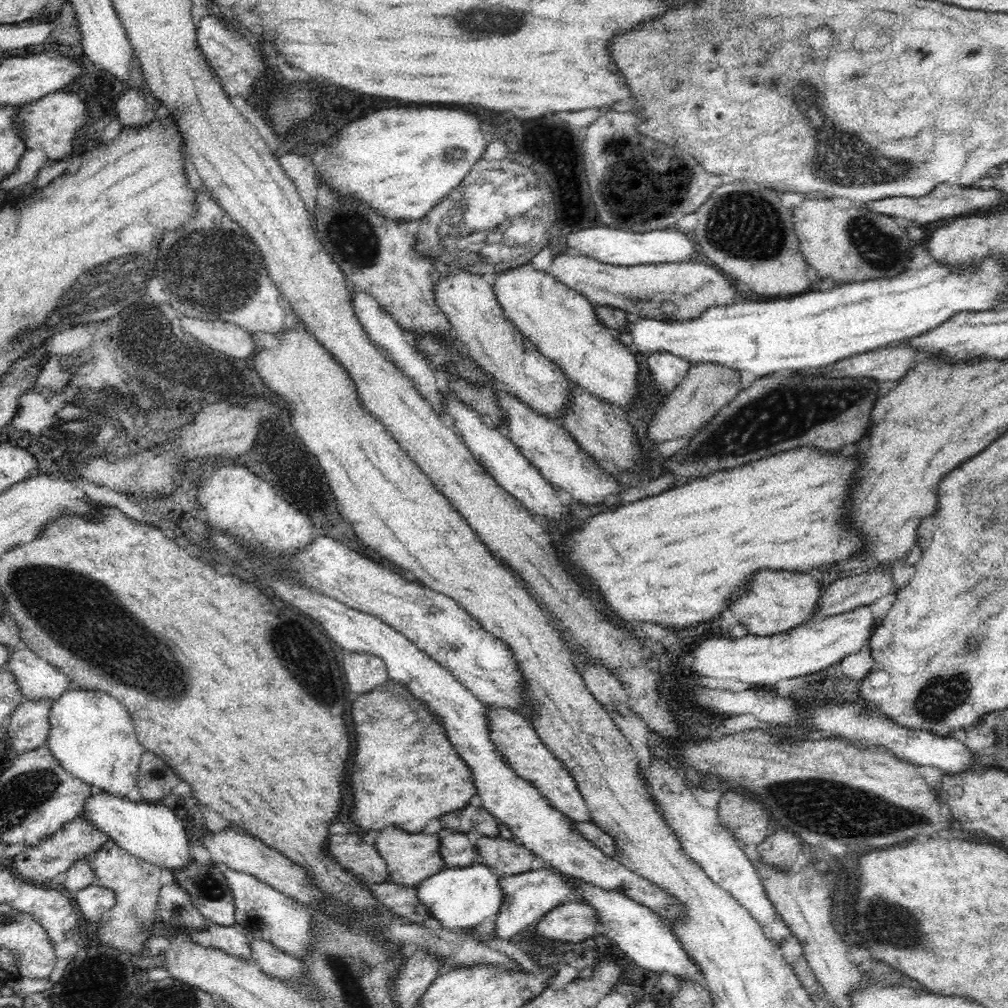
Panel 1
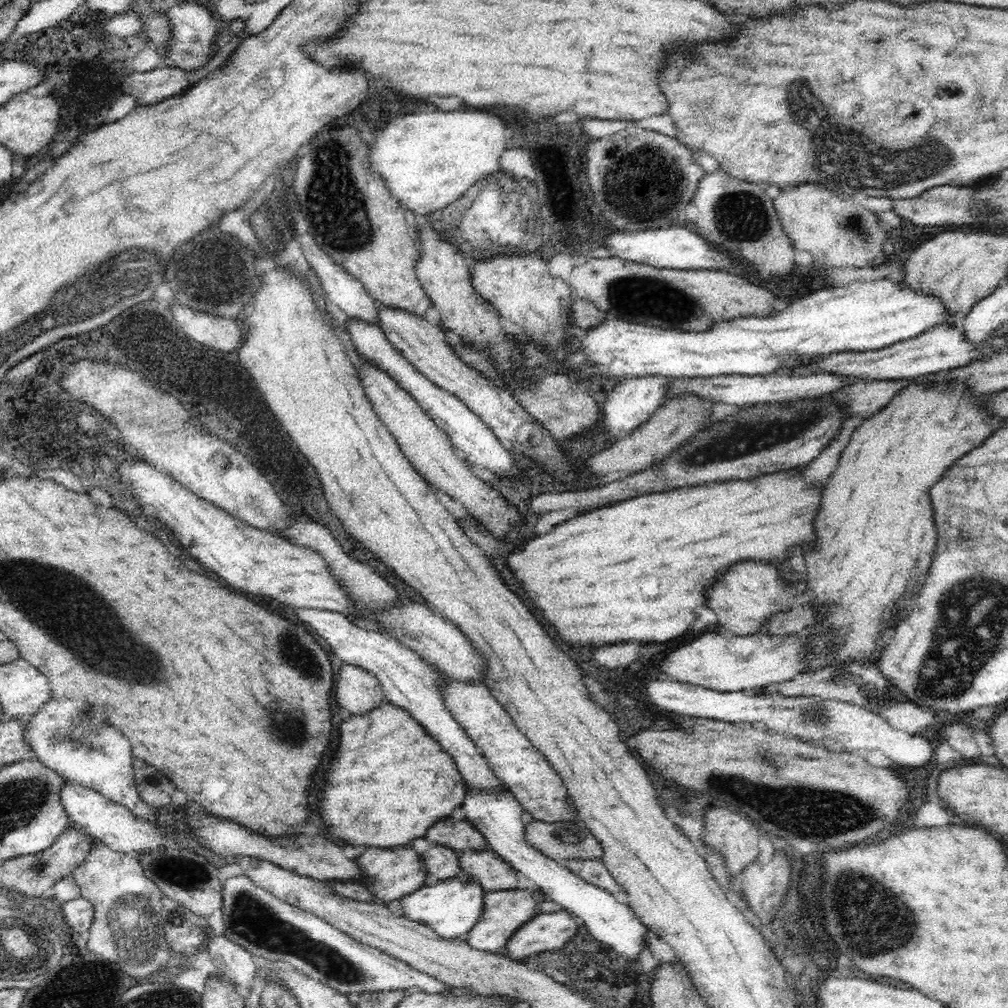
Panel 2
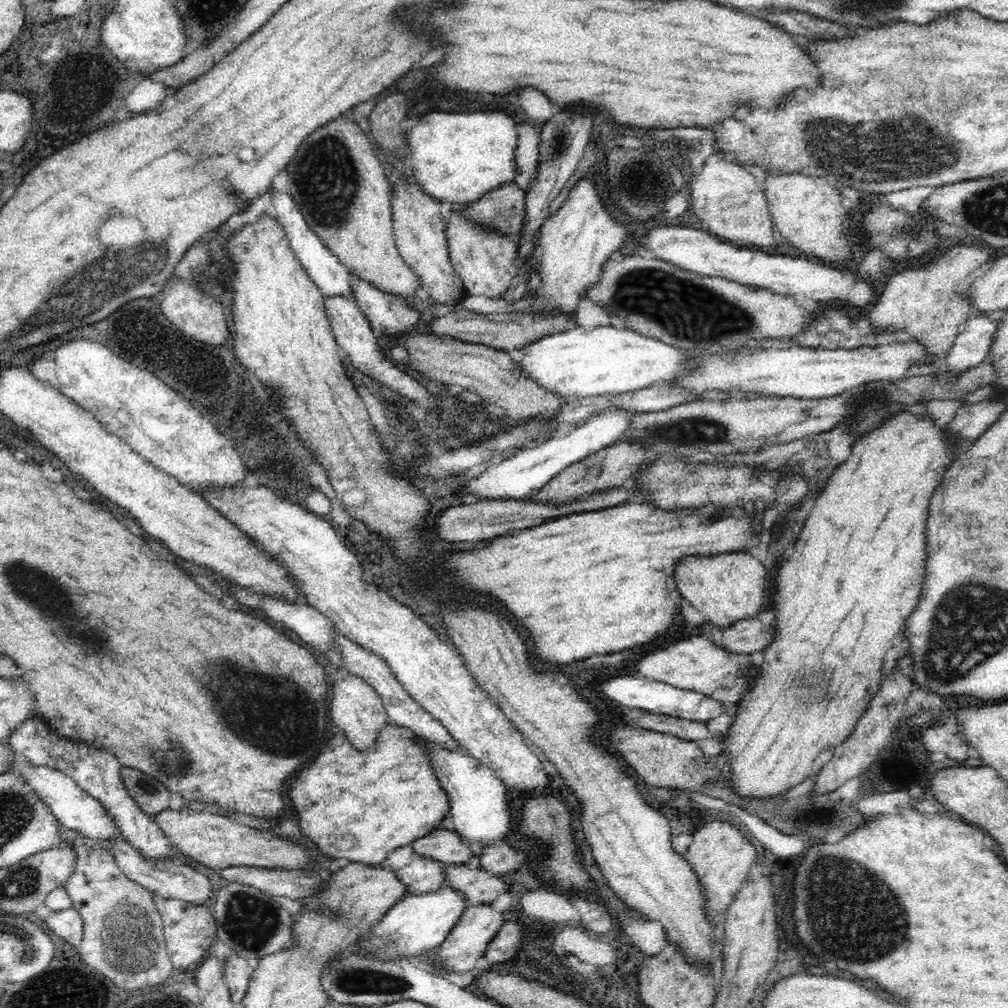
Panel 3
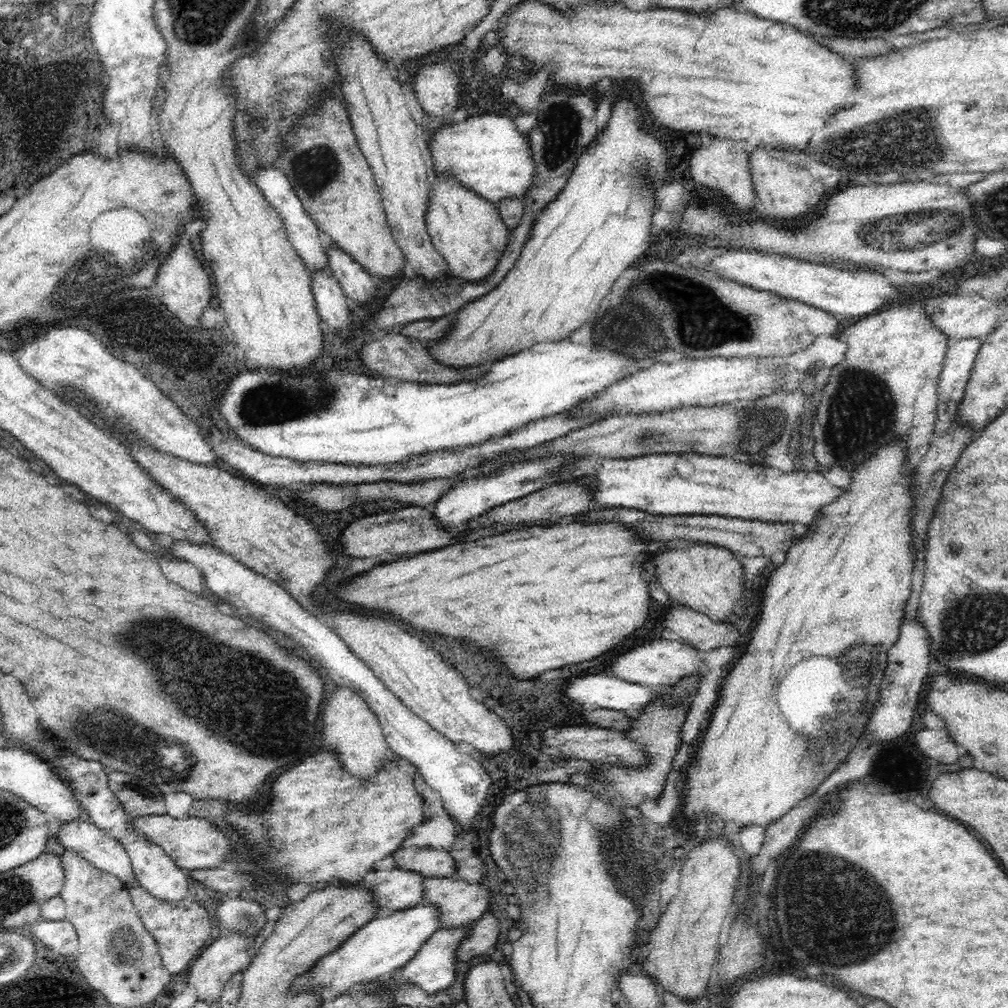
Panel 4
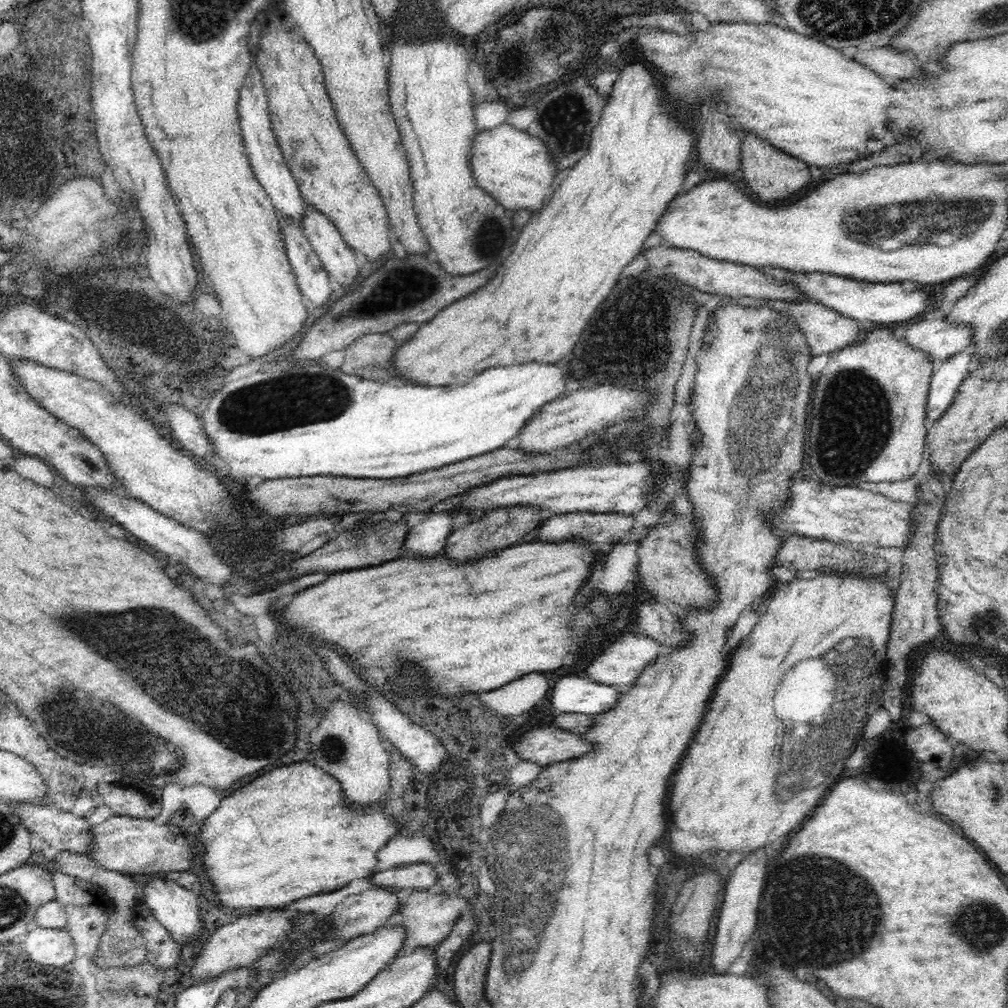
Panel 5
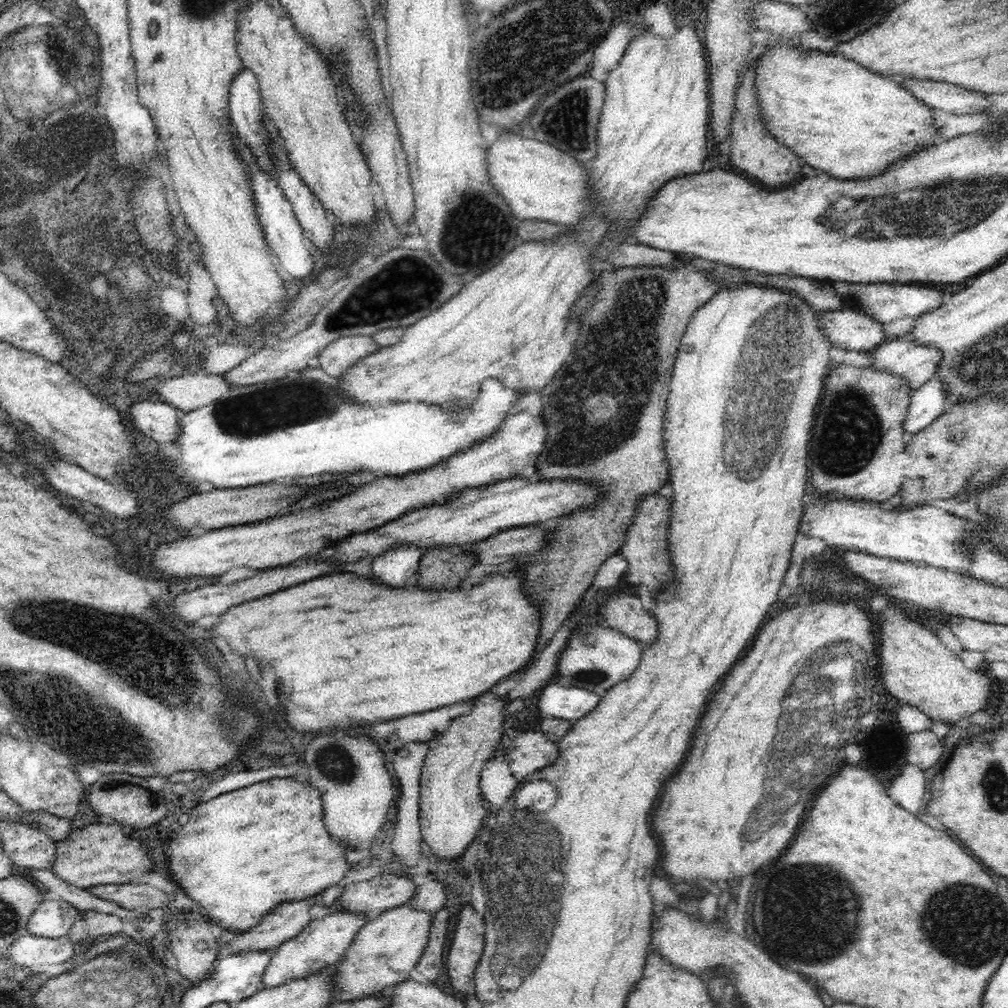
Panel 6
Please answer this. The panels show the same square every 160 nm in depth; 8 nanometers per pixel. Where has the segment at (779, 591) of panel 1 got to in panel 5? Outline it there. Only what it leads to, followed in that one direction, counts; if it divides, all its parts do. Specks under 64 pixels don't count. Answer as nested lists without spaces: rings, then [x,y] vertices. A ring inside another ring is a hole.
[[[675,513],[672,520],[650,527],[646,537],[639,540],[637,573],[639,580],[653,595],[670,600],[677,610],[712,610],[720,600],[720,587],[698,562],[696,546],[692,548],[692,524],[686,515]]]

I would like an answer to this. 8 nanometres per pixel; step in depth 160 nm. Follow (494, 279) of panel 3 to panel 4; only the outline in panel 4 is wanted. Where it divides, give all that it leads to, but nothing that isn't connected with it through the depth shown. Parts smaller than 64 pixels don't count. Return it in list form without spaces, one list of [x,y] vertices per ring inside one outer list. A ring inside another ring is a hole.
[[[434,176],[427,212],[427,231],[435,249],[443,256],[451,275],[475,283],[484,283],[507,250],[510,233],[501,221],[496,206],[470,192],[450,177]]]

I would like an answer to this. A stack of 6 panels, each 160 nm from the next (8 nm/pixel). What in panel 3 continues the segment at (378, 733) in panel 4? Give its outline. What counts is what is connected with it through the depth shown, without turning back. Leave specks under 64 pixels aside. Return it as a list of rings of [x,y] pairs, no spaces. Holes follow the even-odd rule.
[[[342,673],[334,681],[330,700],[330,720],[350,737],[355,748],[365,749],[375,741],[377,730],[385,724],[387,711],[379,694],[363,678]]]

